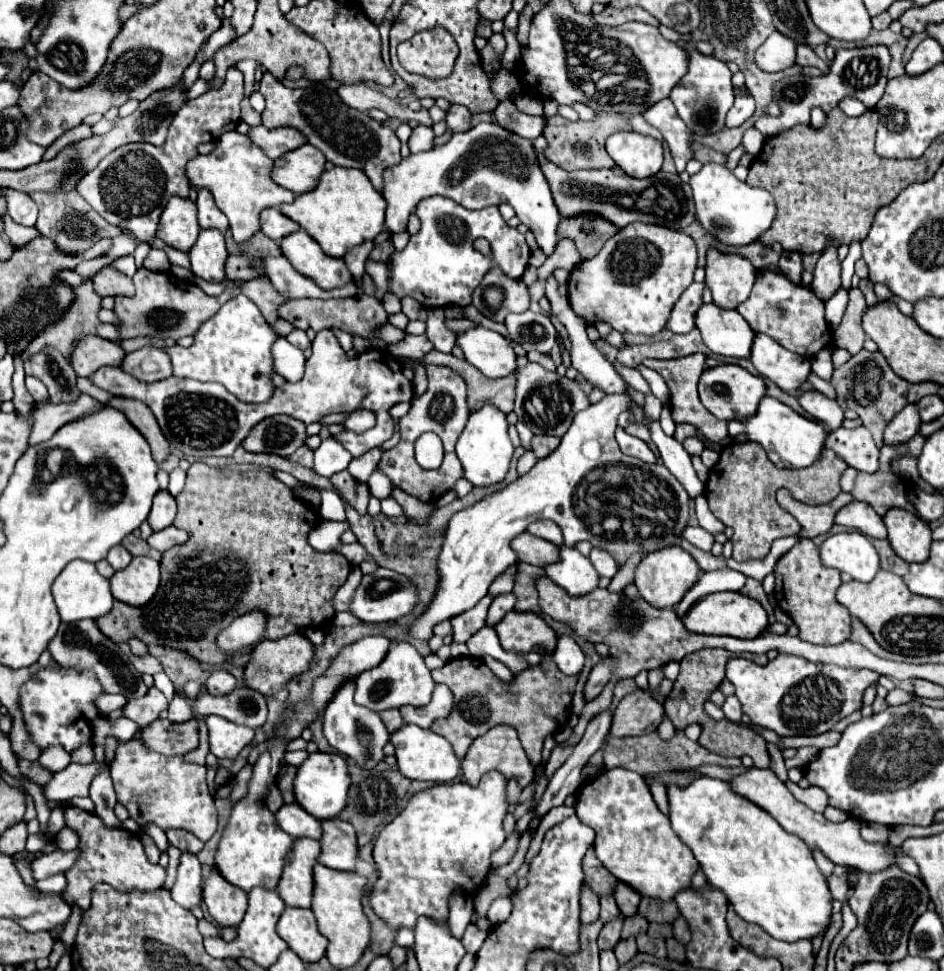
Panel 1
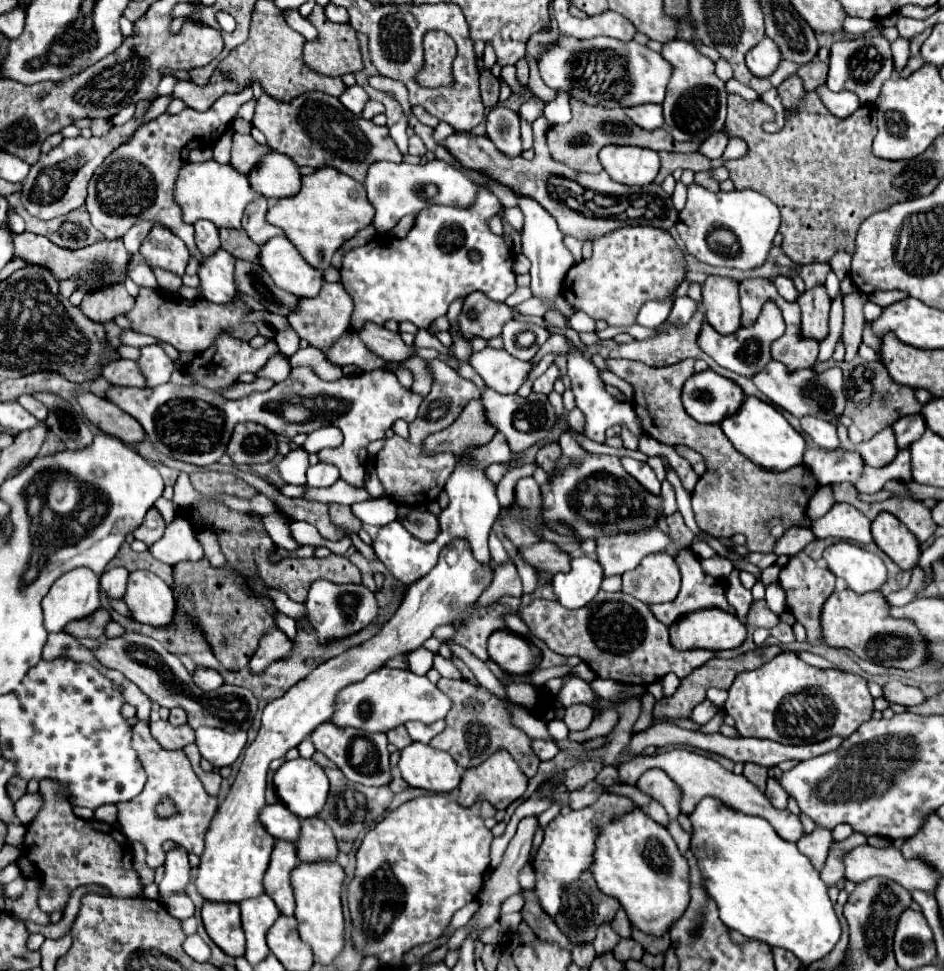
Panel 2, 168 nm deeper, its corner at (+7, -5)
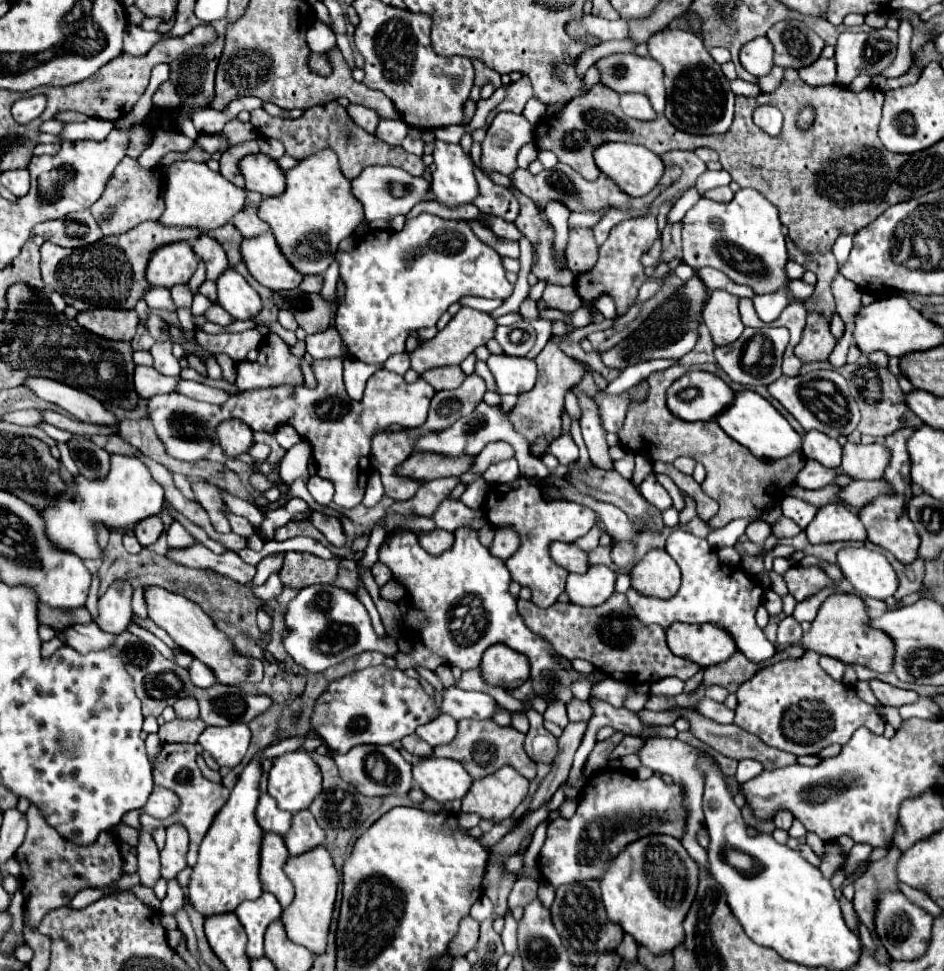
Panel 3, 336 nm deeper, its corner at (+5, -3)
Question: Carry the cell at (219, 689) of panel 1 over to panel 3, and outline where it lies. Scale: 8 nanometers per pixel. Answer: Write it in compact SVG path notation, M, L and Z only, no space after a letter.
M192 660L190 678L192 678L192 682L194 682L196 686L200 686L200 688L214 686L214 682L216 682L216 676L212 674L212 670L208 670L208 666L204 666L204 662L200 662L200 660Z

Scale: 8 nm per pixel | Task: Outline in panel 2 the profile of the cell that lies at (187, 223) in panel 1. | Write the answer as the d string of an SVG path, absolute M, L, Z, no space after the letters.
M154 226L138 252L150 268L162 268L176 276L184 276L190 260L186 244L164 226Z

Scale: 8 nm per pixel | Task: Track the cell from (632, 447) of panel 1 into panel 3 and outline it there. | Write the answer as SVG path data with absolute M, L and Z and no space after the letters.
M650 474L650 476L644 478L644 482L640 484L640 492L642 492L642 496L644 496L650 504L654 504L658 510L664 510L664 508L672 506L672 498L670 498L668 492L664 490L664 486L654 478L654 474Z

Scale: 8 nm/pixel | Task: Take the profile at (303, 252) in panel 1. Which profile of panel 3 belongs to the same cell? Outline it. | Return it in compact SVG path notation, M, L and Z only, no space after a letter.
M272 232L244 238L242 258L250 274L270 290L292 290L302 282L302 274L286 260Z

